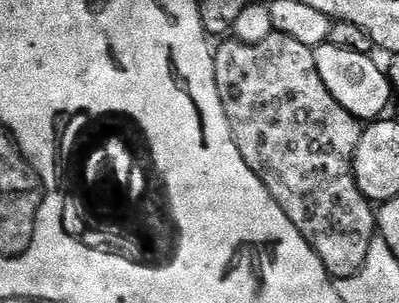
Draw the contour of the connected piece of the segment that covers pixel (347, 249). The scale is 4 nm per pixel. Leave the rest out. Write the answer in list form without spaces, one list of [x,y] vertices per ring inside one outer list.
[[[272,31],[265,41],[243,43],[231,37],[214,48],[215,80],[221,105],[225,105],[225,117],[229,117],[229,129],[245,165],[257,173],[257,177],[269,189],[273,201],[285,209],[285,217],[297,225],[301,237],[321,257],[325,269],[331,278],[338,281],[353,277],[361,265],[365,265],[365,256],[369,245],[377,238],[375,226],[376,208],[357,189],[353,177],[353,153],[357,141],[361,141],[364,124],[353,118],[344,107],[325,89],[321,73],[317,73],[317,61],[314,50],[293,37],[285,37],[279,31]]]

